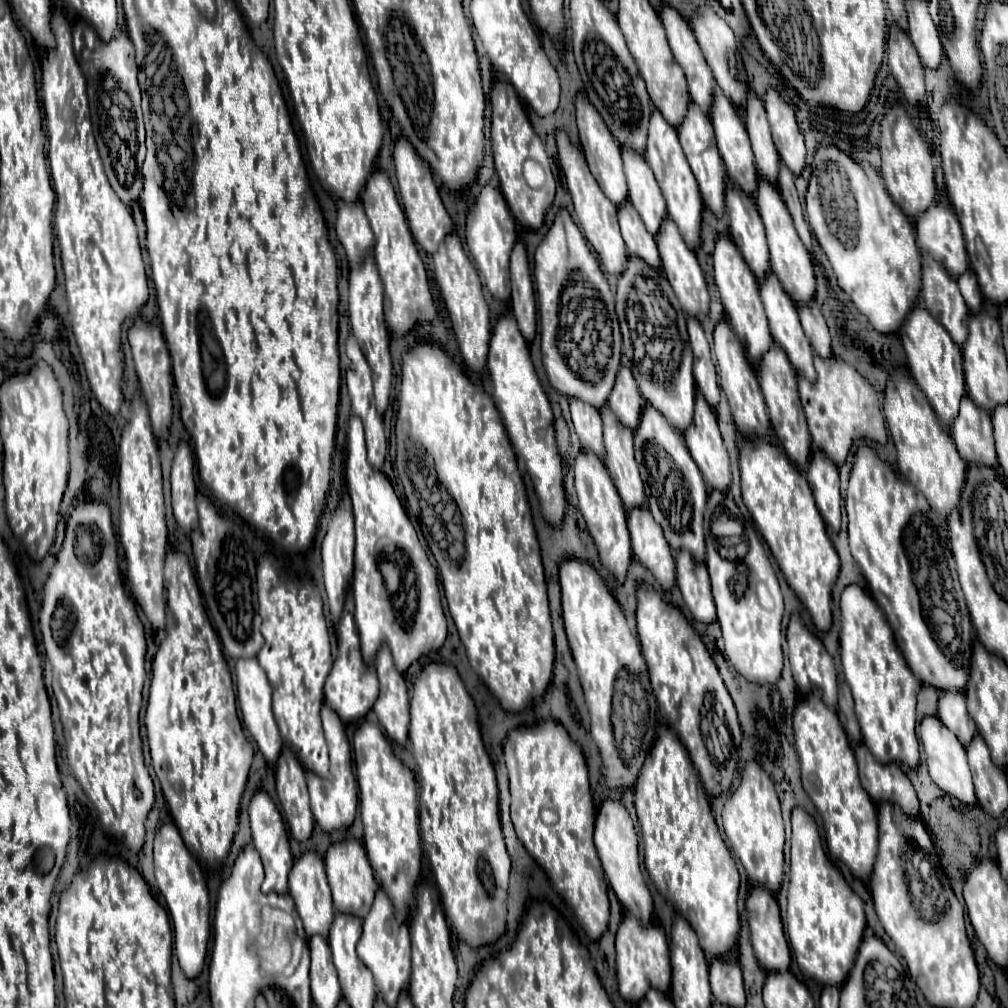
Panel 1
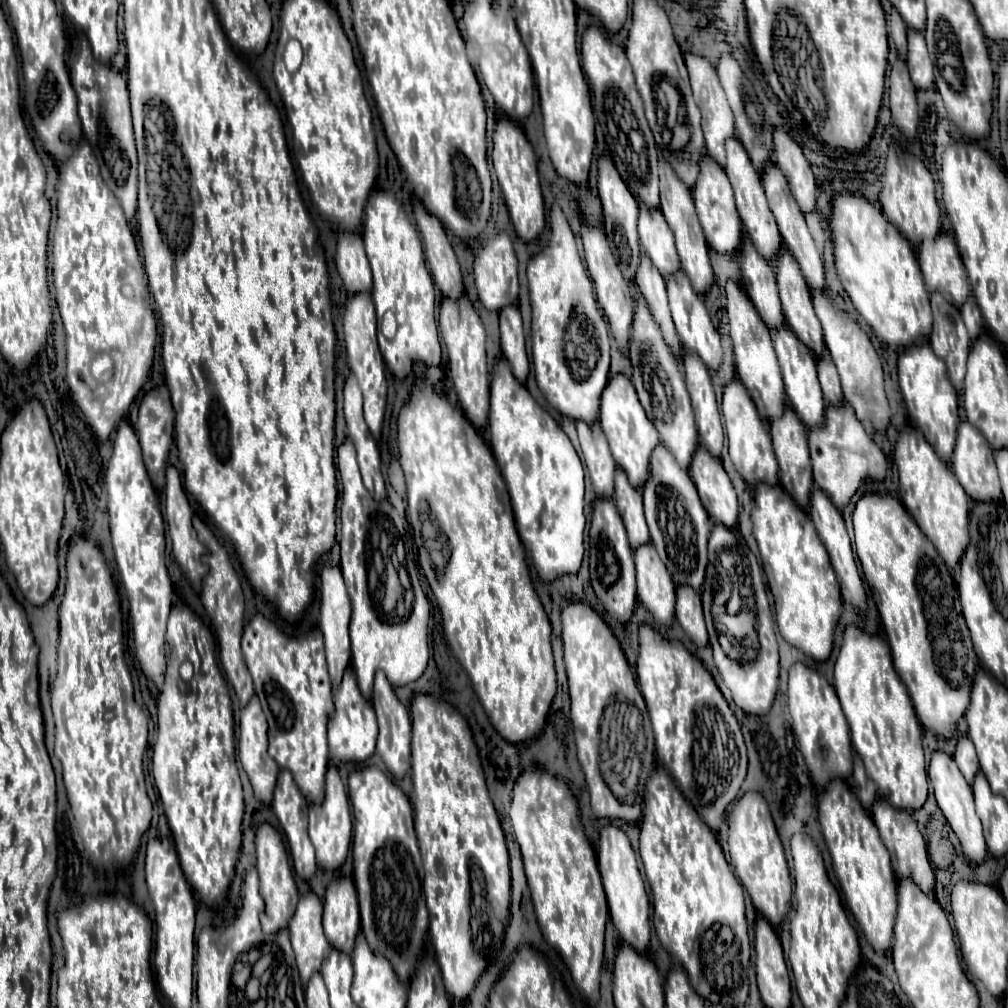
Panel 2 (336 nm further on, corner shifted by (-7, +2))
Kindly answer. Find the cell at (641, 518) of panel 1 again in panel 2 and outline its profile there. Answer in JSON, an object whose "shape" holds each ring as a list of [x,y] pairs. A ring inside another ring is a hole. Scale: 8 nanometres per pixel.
{"shape":[[[652,543],[634,551],[634,563],[638,601],[662,627],[670,627],[674,621],[676,589],[664,563],[660,563],[660,557],[656,555]]]}

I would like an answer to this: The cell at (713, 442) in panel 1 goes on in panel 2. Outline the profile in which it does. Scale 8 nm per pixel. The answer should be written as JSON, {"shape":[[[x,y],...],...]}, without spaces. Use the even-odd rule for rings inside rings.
{"shape":[[[698,447],[690,467],[690,477],[710,519],[722,523],[728,529],[734,529],[738,517],[738,501],[720,459],[712,459],[704,447]]]}

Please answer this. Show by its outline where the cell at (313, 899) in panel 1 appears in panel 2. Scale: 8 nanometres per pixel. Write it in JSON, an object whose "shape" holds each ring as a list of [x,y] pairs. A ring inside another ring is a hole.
{"shape":[[[306,895],[298,901],[292,923],[288,925],[302,987],[308,983],[312,973],[320,971],[322,961],[330,951],[324,931],[320,931],[320,907],[322,901],[316,895]]]}

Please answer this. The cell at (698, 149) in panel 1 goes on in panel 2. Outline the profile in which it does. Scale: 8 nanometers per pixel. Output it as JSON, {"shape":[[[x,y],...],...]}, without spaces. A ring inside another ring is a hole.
{"shape":[[[708,157],[702,159],[700,175],[692,189],[692,197],[696,203],[696,213],[698,213],[700,225],[704,229],[708,247],[718,253],[724,253],[724,255],[734,255],[742,241],[742,223],[740,223],[738,211],[734,205],[732,185],[728,183],[728,175],[724,175],[724,169],[718,163],[712,163],[712,159],[708,159]]]}

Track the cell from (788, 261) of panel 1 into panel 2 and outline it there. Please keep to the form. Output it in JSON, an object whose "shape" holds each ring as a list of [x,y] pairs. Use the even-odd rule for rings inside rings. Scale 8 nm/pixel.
{"shape":[[[788,251],[780,253],[780,259],[776,261],[776,281],[778,281],[778,293],[780,293],[780,301],[782,301],[782,311],[784,311],[784,319],[786,325],[794,331],[794,335],[820,359],[824,353],[824,339],[822,339],[822,327],[820,321],[814,313],[812,307],[812,295],[810,289],[802,277],[802,271],[798,267],[798,263],[792,259],[792,255]]]}

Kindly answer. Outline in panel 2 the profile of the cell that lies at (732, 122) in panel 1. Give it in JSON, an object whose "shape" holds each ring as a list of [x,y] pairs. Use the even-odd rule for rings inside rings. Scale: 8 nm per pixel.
{"shape":[[[732,137],[728,139],[726,143],[726,175],[732,183],[732,189],[734,189],[734,197],[736,197],[736,209],[740,213],[740,219],[742,219],[742,225],[744,225],[744,231],[748,235],[748,239],[752,241],[752,245],[756,247],[756,251],[766,259],[766,261],[772,261],[780,247],[782,247],[782,237],[780,237],[780,231],[776,227],[776,221],[774,221],[774,215],[766,203],[766,197],[764,197],[764,189],[762,189],[762,181],[760,181],[760,173],[756,171],[756,167],[752,167],[752,161],[748,159],[748,153],[744,151],[742,143]]]}

